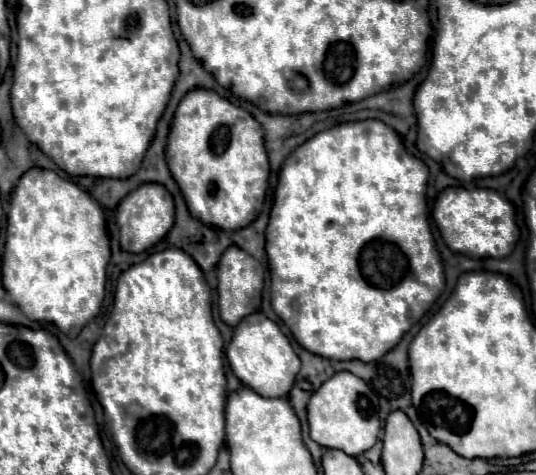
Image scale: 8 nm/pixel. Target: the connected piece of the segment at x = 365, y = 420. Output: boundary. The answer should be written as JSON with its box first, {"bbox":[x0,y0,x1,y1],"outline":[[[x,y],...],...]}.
{"bbox":[308,372,378,456],"outline":[[[336,372],[312,394],[308,404],[308,424],[310,438],[320,446],[338,448],[350,456],[358,456],[378,442],[378,396],[362,378],[354,376],[352,372]]]}

